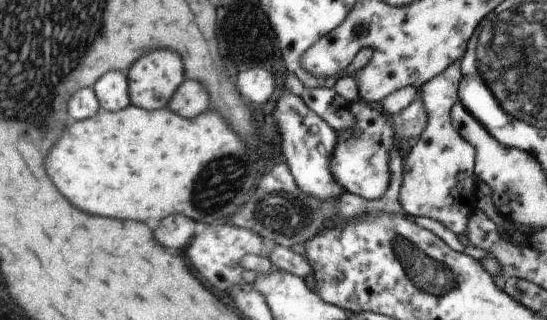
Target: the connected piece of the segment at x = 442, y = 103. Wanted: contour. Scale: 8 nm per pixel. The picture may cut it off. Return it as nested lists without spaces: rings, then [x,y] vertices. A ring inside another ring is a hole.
[[[456,60],[418,89],[426,112],[426,126],[404,158],[402,184],[398,189],[398,202],[405,214],[437,220],[456,236],[465,234],[468,214],[476,210],[477,191],[472,176],[474,149],[452,129],[449,118],[461,80],[459,65]]]

